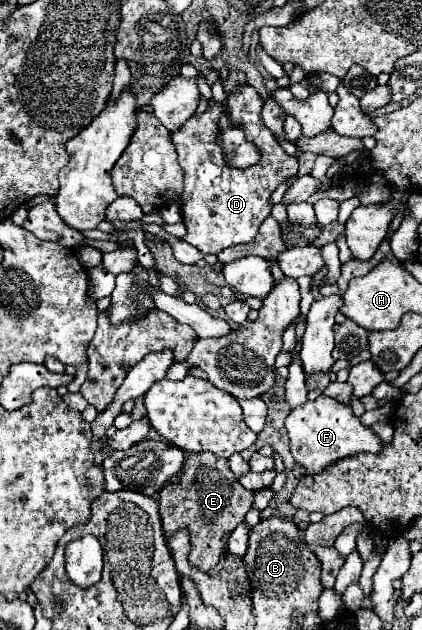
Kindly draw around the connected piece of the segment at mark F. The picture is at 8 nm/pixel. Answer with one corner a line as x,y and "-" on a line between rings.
324,394
312,402
308,400
300,408
294,408
286,418
286,430
294,460
302,464
308,474
318,474
318,470
324,470
338,458
354,456
358,452
378,452
382,448
380,438
352,414
348,404
342,404

